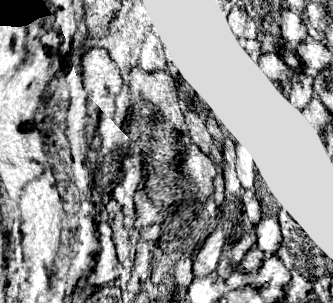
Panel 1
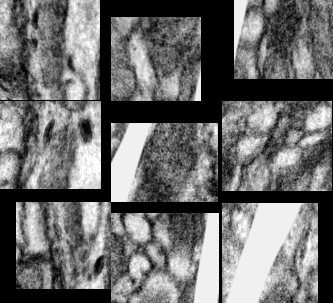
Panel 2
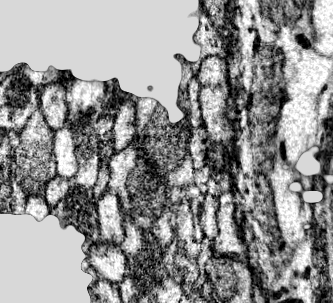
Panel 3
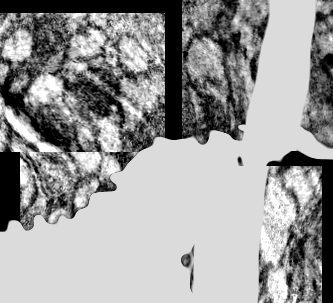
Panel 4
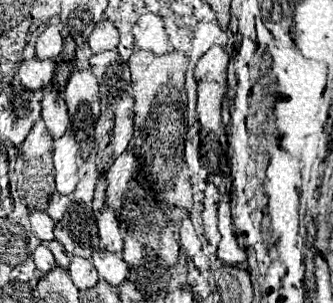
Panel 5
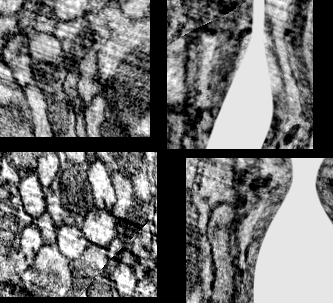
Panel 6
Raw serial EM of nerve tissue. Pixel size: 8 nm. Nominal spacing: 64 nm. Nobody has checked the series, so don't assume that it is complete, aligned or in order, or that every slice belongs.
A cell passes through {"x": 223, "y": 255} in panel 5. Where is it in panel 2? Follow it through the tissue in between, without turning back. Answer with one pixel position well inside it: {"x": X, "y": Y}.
{"x": 34, "y": 233}

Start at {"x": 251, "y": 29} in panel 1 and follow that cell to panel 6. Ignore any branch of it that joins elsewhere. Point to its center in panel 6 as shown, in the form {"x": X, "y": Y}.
{"x": 70, "y": 7}

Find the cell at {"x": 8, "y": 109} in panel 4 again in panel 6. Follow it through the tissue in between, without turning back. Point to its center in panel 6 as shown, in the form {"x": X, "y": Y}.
{"x": 15, "y": 59}

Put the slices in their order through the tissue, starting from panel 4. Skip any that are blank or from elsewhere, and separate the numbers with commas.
4, 1, 5, 3, 2, 6

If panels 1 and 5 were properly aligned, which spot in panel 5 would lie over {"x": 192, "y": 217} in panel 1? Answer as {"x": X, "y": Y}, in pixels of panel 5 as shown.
{"x": 138, "y": 211}

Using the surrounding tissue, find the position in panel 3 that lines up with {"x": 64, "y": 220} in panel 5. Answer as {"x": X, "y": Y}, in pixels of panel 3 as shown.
{"x": 60, "y": 211}

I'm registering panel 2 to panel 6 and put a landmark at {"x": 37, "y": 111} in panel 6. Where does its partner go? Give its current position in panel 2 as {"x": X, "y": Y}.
{"x": 140, "y": 51}

